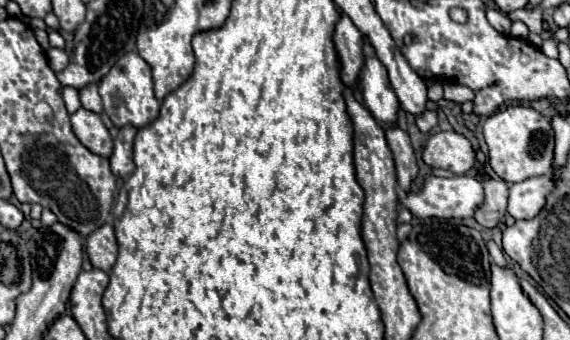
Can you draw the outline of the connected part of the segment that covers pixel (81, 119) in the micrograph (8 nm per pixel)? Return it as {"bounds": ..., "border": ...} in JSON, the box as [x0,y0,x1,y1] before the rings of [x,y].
{"bounds":[70,107,112,157],"border":[[[80,107],[76,113],[70,115],[70,125],[72,125],[74,135],[80,139],[80,143],[84,147],[88,147],[96,155],[110,157],[112,137],[108,133],[108,129],[104,127],[98,113]]]}

